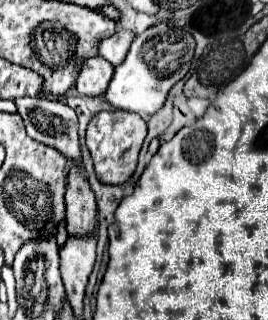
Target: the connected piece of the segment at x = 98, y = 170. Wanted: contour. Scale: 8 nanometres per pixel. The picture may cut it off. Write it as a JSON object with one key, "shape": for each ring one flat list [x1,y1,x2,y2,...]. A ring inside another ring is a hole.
{"shape":[[111,110,111,112,99,112,97,116,93,116,87,128,87,148,95,164,95,174,103,184,117,186,127,182,133,176,145,134,147,134,147,122,135,112]]}

